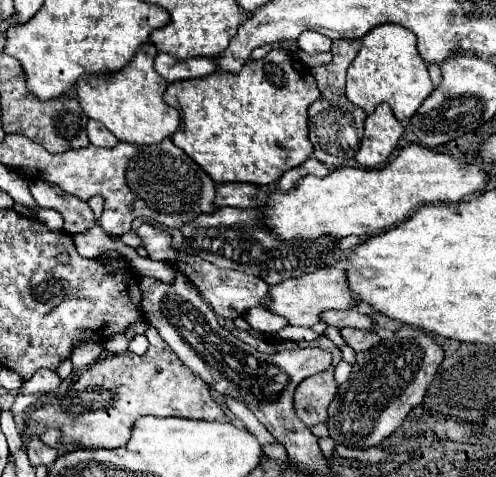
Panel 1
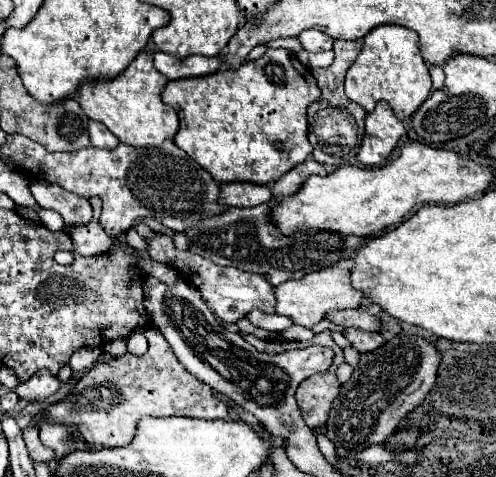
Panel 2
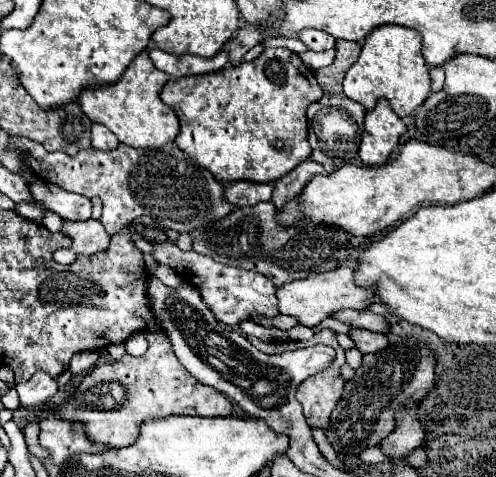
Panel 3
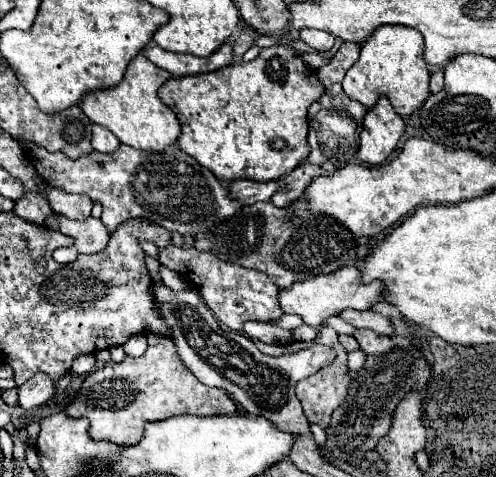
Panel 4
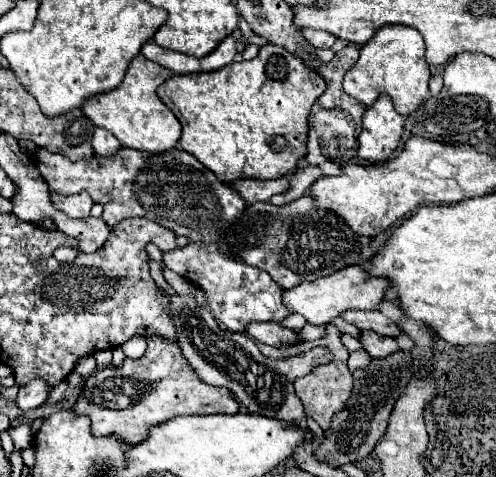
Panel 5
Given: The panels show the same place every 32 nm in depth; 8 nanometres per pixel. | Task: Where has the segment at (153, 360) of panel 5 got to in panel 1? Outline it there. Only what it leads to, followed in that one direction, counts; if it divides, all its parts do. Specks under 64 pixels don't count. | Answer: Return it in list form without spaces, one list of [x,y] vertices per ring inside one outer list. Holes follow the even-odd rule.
[[[152,326],[148,328],[148,342],[150,342],[150,348],[142,356],[136,356],[130,350],[126,350],[122,354],[110,354],[110,356],[98,360],[96,364],[92,364],[88,370],[84,370],[80,374],[80,378],[68,390],[66,398],[64,396],[60,400],[54,398],[50,402],[44,402],[42,406],[38,406],[34,412],[30,412],[26,416],[26,430],[22,434],[24,448],[28,444],[28,438],[30,436],[40,438],[44,434],[44,428],[60,428],[60,432],[62,432],[60,440],[64,446],[120,448],[122,444],[128,442],[134,420],[138,420],[144,414],[162,416],[162,418],[176,416],[176,418],[194,418],[194,420],[220,420],[224,416],[224,410],[210,396],[204,380],[200,380],[192,370],[188,370],[188,368],[184,368],[184,364],[180,364],[178,356],[168,348],[168,344],[160,338],[156,328],[152,328]]]

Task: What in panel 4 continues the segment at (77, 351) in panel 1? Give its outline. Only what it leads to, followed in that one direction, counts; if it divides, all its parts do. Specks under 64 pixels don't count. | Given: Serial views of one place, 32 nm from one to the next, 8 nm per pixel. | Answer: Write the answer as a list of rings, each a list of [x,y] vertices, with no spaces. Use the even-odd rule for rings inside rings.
[[[78,356],[76,360],[74,360],[74,364],[72,364],[72,368],[70,368],[70,372],[72,374],[84,374],[84,372],[90,372],[90,370],[94,370],[94,364],[92,364],[92,360],[94,360],[94,356]]]

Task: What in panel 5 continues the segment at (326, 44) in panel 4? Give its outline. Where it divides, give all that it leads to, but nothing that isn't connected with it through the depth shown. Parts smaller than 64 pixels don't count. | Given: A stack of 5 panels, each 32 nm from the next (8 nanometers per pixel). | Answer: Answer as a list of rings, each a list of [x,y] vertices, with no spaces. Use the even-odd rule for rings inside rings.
[[[302,28],[302,36],[304,36],[304,40],[308,40],[308,44],[314,46],[314,48],[332,48],[332,44],[336,42],[336,36],[332,36],[330,32],[322,32],[322,30]]]

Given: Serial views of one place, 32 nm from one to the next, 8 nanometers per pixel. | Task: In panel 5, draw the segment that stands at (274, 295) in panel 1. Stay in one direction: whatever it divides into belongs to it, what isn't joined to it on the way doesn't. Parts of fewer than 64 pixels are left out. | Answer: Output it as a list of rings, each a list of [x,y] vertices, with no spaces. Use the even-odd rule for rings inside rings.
[[[348,266],[340,272],[334,272],[332,276],[322,276],[312,282],[300,282],[296,288],[284,290],[284,306],[290,312],[302,314],[308,324],[324,326],[332,318],[340,316],[342,312],[354,308],[354,310],[376,310],[378,304],[384,300],[384,294],[388,290],[388,280],[384,278],[366,278],[366,270],[360,266]]]

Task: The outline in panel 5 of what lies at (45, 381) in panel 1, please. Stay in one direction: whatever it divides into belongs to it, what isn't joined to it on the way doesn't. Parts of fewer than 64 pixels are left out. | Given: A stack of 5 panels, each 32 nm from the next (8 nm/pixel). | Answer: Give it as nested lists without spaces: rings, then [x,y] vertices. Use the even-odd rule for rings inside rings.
[[[32,380],[32,384],[24,384],[18,390],[18,398],[16,398],[16,406],[22,410],[30,410],[30,408],[38,408],[42,406],[48,396],[50,396],[48,384],[44,384],[44,380]]]

